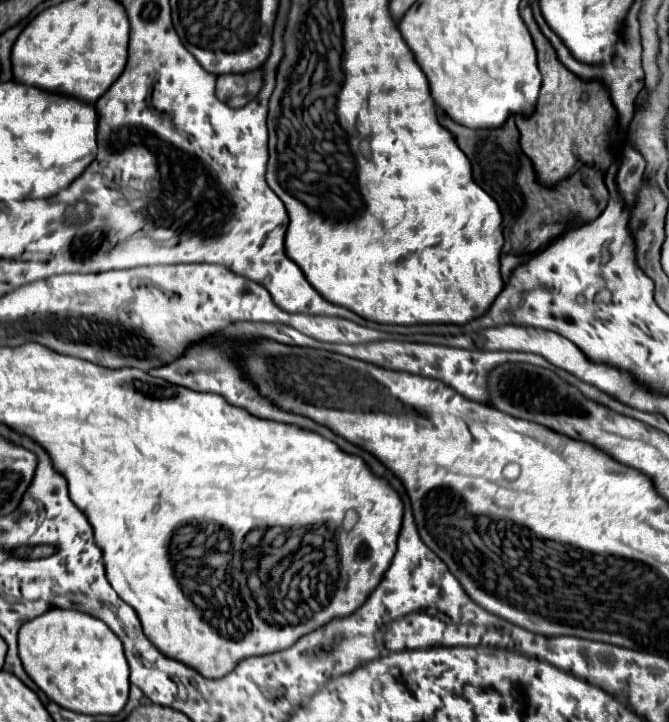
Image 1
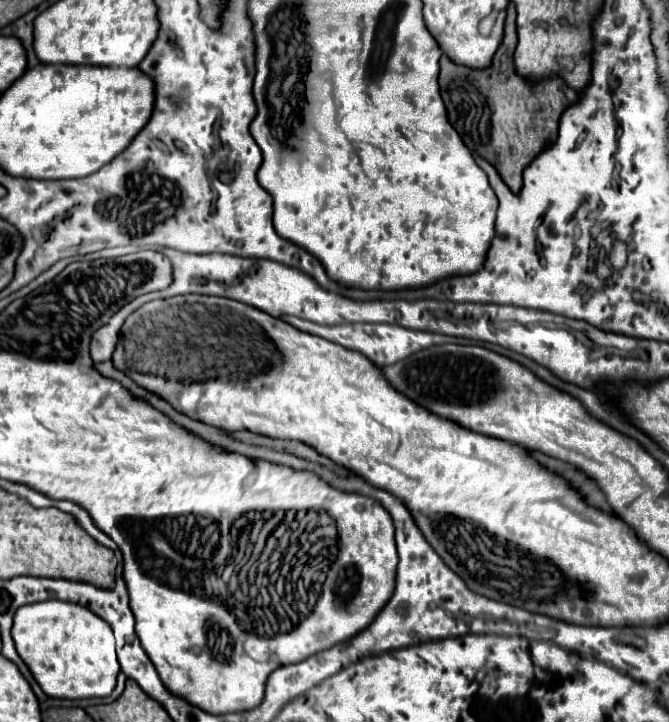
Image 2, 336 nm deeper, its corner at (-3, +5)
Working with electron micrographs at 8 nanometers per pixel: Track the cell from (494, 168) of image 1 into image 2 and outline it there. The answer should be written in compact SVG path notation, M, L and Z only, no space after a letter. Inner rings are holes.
M513 4L507 10L505 20L505 38L493 60L493 66L487 70L471 70L465 66L453 64L447 56L441 58L441 98L445 102L449 122L467 144L469 150L477 152L499 172L501 180L509 186L513 194L521 192L523 170L539 156L549 144L555 142L559 130L559 118L563 110L573 106L577 92L571 90L559 76L533 84L515 76L513 68L513 50L515 50L515 8Z

